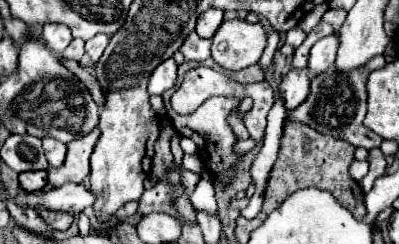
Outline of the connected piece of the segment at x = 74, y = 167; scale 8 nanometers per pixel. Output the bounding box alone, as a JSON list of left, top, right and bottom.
[48,128,98,188]

